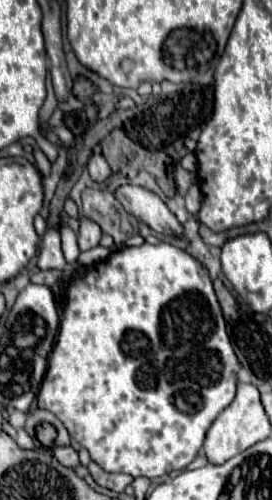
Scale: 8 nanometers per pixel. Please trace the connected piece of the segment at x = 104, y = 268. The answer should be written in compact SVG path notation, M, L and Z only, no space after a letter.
M170 242L160 244L142 244L134 248L124 248L114 254L110 254L106 260L96 262L92 266L82 268L82 276L74 276L66 286L66 304L60 318L60 332L56 346L48 358L48 372L42 380L40 392L38 392L38 408L52 412L68 430L70 438L74 438L82 448L88 450L92 462L96 462L106 472L122 472L130 476L146 476L146 478L158 478L164 474L178 472L186 468L202 450L204 438L216 416L230 406L230 402L236 396L238 386L238 372L240 362L234 354L234 348L230 344L230 336L226 332L226 322L222 308L218 304L218 298L212 288L212 278L204 264L190 256L186 250L176 248Z

